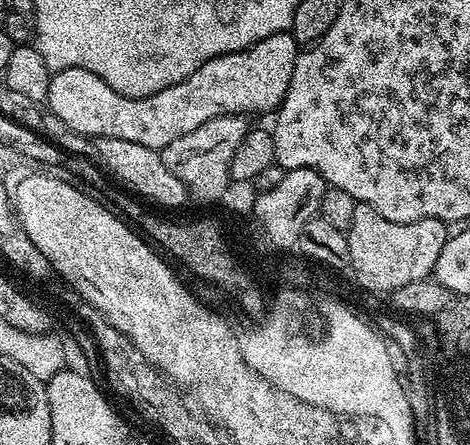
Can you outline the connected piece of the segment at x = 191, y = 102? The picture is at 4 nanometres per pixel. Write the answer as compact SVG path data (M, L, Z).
M291 31L262 38L253 48L222 54L207 60L190 78L158 94L130 98L100 83L98 74L85 68L61 68L53 75L46 101L50 112L79 135L91 138L125 139L141 146L162 150L174 138L198 130L215 116L244 116L248 112L268 112L279 108L294 74L298 55Z

